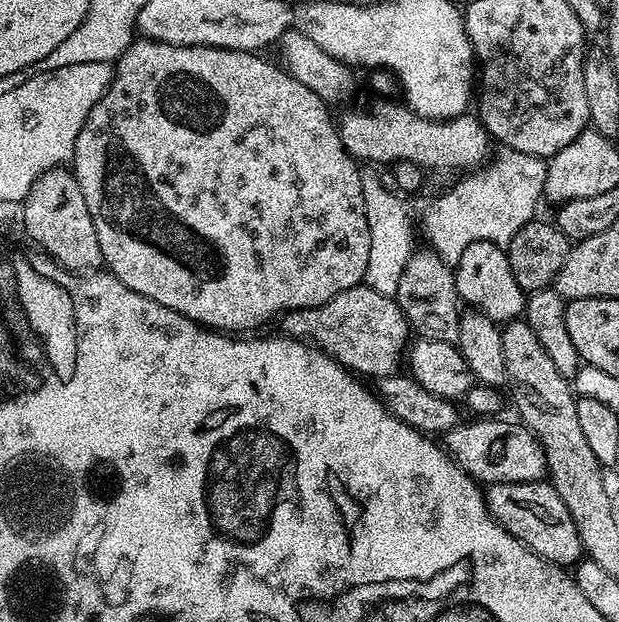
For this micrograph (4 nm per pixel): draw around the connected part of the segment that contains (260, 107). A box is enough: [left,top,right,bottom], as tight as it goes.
[73,39,369,335]

